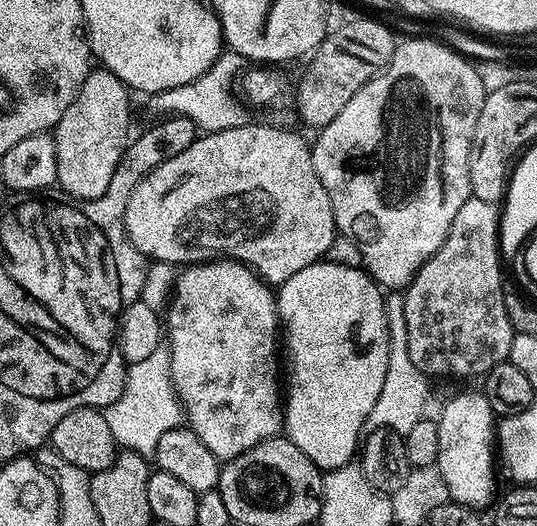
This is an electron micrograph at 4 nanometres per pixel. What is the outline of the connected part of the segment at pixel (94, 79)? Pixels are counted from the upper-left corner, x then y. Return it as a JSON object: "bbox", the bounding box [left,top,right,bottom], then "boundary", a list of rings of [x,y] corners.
{"bbox":[56,66,129,200],"boundary":[[[103,66],[93,67],[84,79],[76,100],[56,124],[56,178],[59,187],[64,187],[69,197],[93,200],[106,194],[126,147],[125,141],[120,141],[119,134],[112,129],[112,119],[127,114],[128,95],[129,89],[110,69]]]}

